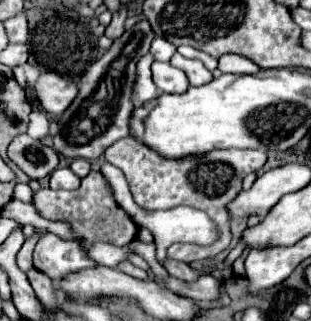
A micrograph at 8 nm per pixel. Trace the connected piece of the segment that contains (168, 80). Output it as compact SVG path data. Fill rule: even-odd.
M154 62L152 64L152 80L160 92L182 94L188 90L186 74L168 62Z

